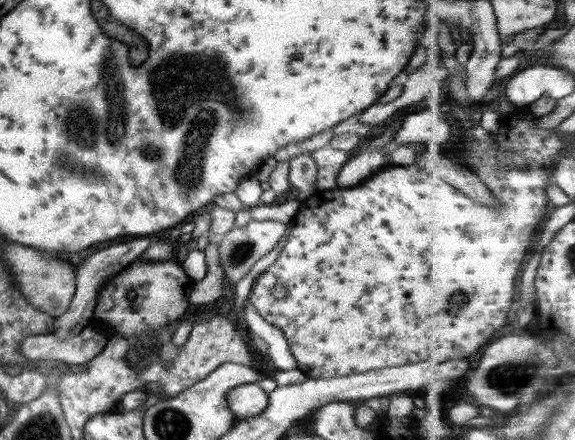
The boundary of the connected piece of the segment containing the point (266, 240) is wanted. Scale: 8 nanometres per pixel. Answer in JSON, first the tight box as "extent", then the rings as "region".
{"extent":[217,221,286,284],"region":[[[248,221],[217,239],[225,280],[232,284],[242,280],[262,256],[276,248],[285,232],[286,225],[282,222]]]}

